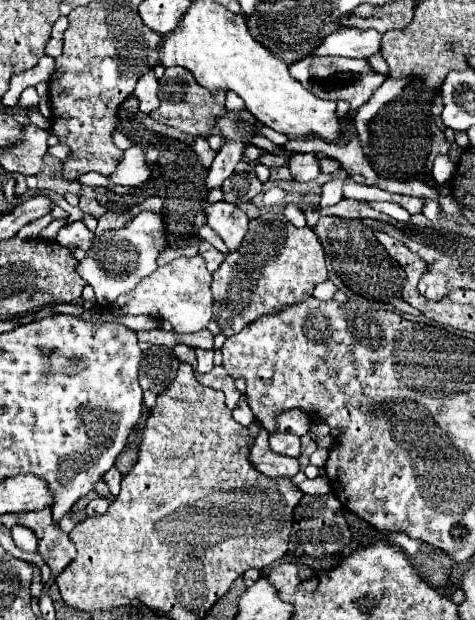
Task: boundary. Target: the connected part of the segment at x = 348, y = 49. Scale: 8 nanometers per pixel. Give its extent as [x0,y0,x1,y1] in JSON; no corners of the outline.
[310,28,382,58]

